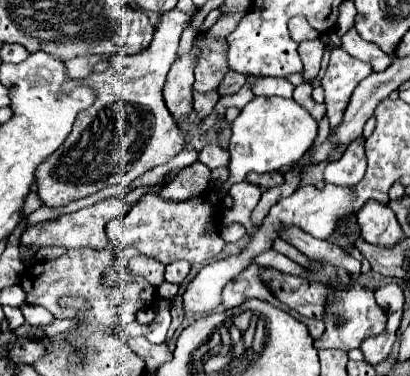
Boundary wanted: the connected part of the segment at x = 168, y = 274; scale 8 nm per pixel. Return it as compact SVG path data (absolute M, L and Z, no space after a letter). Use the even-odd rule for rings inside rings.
M177 260L173 264L167 264L165 266L165 280L167 282L175 282L175 284L183 284L183 280L189 274L189 270L191 270L191 266L185 260Z

